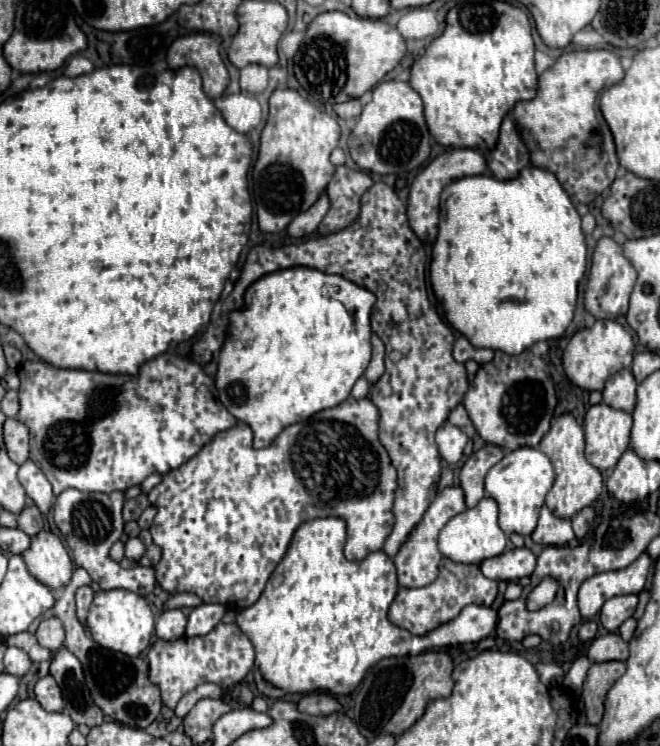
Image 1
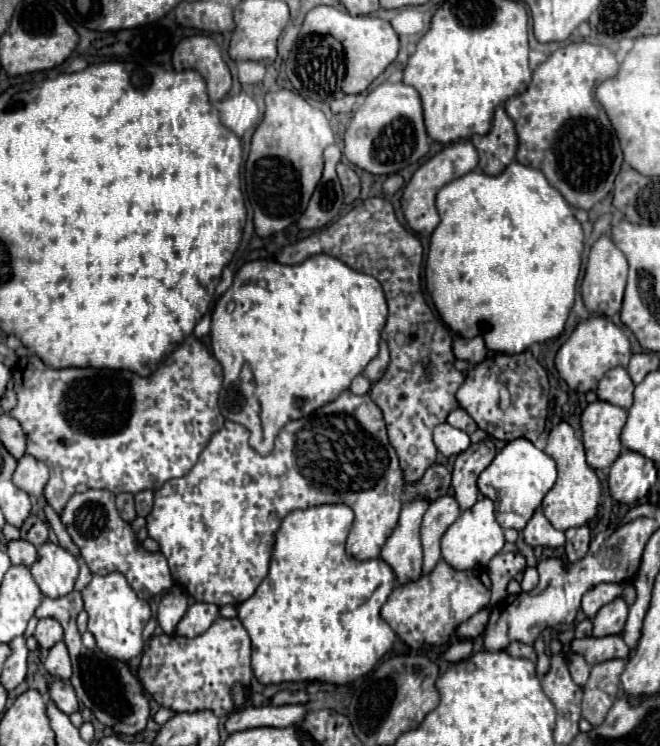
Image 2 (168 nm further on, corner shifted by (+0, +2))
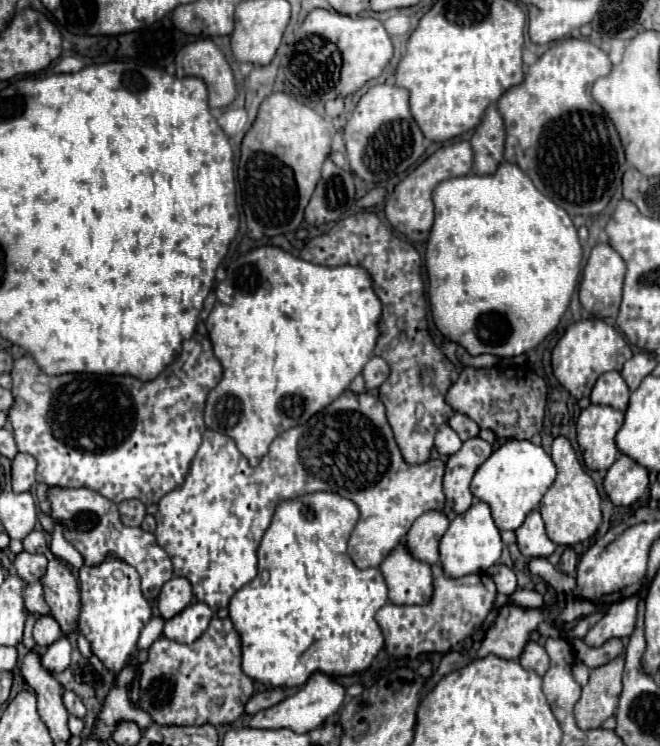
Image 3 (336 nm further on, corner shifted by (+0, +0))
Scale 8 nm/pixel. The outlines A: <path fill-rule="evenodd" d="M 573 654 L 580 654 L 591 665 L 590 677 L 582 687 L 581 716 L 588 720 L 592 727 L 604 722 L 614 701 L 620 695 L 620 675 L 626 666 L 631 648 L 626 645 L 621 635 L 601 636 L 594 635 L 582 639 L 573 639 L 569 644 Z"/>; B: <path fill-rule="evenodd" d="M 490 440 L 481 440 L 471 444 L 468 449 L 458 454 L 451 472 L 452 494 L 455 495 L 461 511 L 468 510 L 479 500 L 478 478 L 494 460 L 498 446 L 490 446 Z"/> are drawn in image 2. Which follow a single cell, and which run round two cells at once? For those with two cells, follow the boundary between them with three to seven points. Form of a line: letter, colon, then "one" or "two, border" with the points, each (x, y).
A: two, border (625, 660), (623, 658), (606, 659), (591, 665)
B: one

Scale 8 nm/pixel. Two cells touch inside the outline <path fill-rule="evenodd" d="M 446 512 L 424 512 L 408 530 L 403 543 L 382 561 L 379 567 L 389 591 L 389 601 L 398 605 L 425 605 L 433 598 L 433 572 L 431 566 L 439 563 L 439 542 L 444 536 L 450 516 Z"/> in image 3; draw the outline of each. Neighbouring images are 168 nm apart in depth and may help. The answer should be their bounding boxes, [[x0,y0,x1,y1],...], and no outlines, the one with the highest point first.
[[403,512,450,566],[379,543,433,605]]

